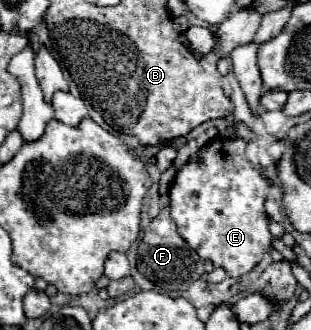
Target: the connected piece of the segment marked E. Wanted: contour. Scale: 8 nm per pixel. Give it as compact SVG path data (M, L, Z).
M241 137L209 141L197 151L191 161L181 165L169 189L171 217L177 223L179 235L191 249L197 251L203 261L211 261L213 267L225 269L227 277L243 277L251 273L263 261L263 255L269 253L269 249L273 247L269 215L265 211L271 179L245 157L245 147L247 141Z

